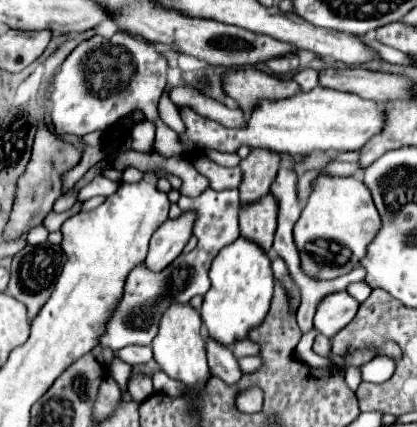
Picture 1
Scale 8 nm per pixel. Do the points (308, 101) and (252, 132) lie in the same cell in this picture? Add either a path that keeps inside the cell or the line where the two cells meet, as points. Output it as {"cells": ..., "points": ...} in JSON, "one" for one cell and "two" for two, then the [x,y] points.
{"cells":"one","points":[[258,125]]}

